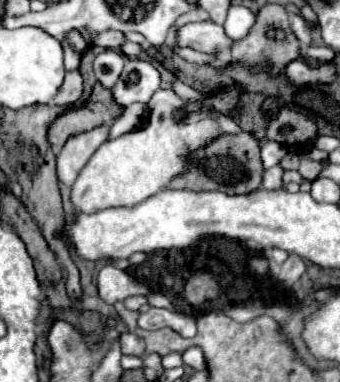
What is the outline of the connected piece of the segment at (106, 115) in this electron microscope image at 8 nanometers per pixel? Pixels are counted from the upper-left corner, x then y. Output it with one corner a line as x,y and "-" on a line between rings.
96,82
90,98
84,102
82,108
70,108
50,124
48,142
56,152
60,150
60,142
64,142
68,134
78,134
80,130
92,130
92,126
100,126
100,122
114,122
118,112
120,106
116,106
108,90
100,82

